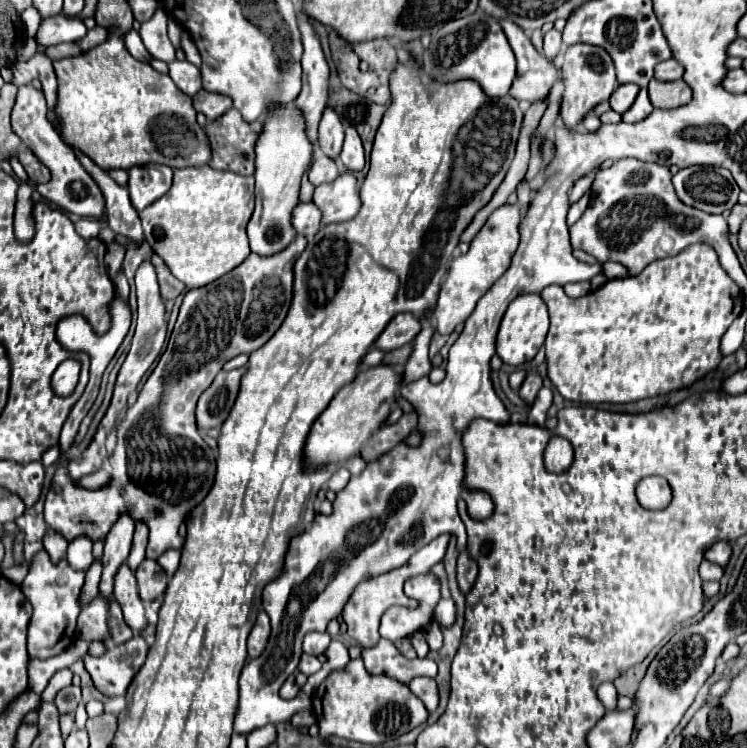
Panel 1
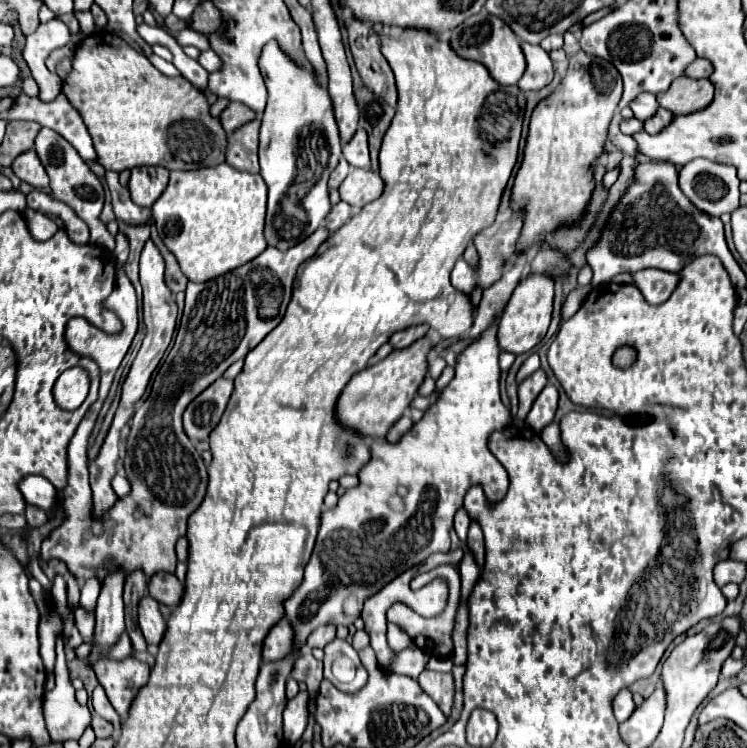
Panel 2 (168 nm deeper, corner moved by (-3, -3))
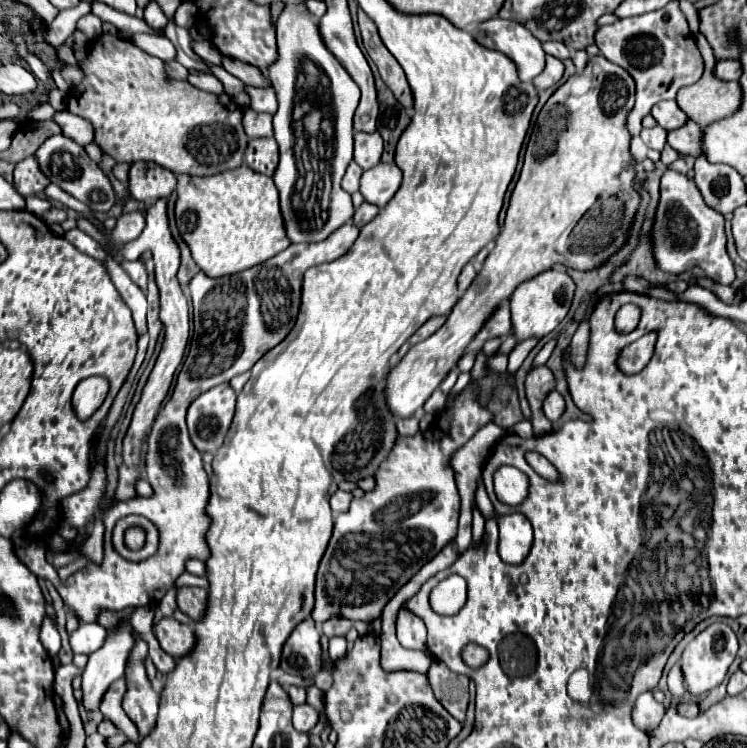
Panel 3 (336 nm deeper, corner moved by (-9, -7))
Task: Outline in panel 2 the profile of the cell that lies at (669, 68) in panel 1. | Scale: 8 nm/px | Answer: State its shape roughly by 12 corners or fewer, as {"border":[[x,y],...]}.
{"border":[[695,59],[687,67],[687,77],[709,77],[713,65],[707,59]]}

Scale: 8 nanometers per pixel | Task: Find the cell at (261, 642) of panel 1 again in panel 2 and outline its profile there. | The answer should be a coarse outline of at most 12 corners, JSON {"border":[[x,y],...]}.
{"border":[[283,617],[267,635],[263,661],[295,653],[293,627]]}

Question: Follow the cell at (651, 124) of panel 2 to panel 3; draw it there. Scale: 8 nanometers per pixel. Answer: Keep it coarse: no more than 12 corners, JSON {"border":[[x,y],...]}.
{"border":[[695,121],[667,133],[681,155],[699,157],[701,127]]}

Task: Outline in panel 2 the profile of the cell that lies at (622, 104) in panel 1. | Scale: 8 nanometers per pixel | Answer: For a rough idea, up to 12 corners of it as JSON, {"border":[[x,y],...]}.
{"border":[[651,93],[631,101],[637,119],[645,121],[657,113],[659,103]]}

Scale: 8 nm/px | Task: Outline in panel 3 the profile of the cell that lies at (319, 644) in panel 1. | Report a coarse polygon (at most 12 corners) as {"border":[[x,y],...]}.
{"border":[[329,619],[323,623],[325,637],[345,637],[351,629],[347,619]]}

